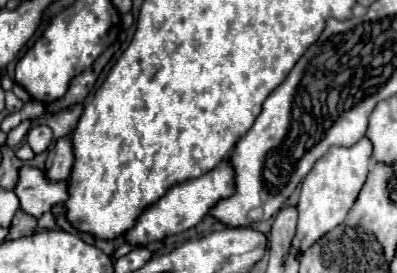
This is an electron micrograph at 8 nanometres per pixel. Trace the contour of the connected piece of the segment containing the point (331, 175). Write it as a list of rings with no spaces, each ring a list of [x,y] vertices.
[[[366,137],[348,149],[332,147],[324,157],[320,157],[320,161],[316,161],[308,177],[302,181],[300,189],[300,201],[298,201],[300,217],[296,235],[292,239],[292,247],[298,253],[304,253],[320,237],[324,237],[328,231],[332,231],[336,225],[344,221],[366,181],[370,163],[372,163],[372,145]]]

